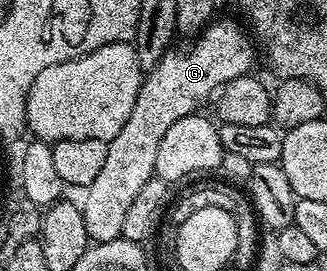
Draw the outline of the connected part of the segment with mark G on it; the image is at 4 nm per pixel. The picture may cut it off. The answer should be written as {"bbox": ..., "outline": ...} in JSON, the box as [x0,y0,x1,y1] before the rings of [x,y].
{"bbox":[82,19,255,243],"outline":[[[219,19],[209,22],[199,35],[185,42],[188,43],[185,47],[169,49],[162,61],[158,61],[158,65],[141,78],[130,118],[126,125],[122,125],[118,137],[108,140],[106,161],[98,177],[94,177],[92,184],[83,192],[82,210],[89,240],[105,243],[121,238],[122,224],[134,197],[138,197],[142,185],[155,176],[158,145],[162,137],[166,137],[166,129],[170,129],[174,121],[182,121],[182,117],[197,114],[199,103],[207,99],[209,102],[225,83],[253,70],[255,55],[232,29],[231,21]]]}

